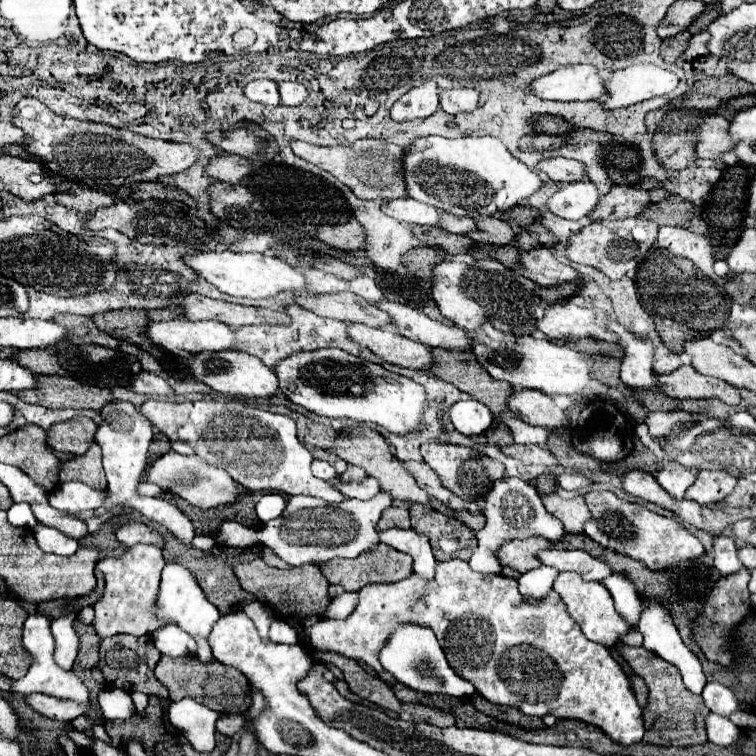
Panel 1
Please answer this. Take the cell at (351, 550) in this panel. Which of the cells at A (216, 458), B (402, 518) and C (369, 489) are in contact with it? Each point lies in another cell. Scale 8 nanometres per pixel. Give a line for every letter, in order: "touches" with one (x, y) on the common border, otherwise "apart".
A: touches (319, 498)
B: touches (379, 518)
C: touches (364, 499)

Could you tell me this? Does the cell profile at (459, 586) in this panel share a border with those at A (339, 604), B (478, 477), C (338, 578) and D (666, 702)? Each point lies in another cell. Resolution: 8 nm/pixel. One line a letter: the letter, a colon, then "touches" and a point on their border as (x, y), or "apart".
A: touches (348, 616)
B: apart
C: touches (385, 583)
D: touches (643, 725)

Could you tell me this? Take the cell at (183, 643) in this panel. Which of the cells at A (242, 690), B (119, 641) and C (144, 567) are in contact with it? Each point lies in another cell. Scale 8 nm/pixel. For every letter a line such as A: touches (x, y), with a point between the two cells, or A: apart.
A: touches (178, 656)
B: touches (154, 644)
C: touches (160, 626)

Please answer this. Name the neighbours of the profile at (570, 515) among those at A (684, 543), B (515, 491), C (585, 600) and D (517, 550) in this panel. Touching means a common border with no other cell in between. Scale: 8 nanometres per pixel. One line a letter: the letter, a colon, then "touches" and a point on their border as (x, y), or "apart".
A: touches (589, 510)
B: touches (552, 514)
C: apart
D: apart

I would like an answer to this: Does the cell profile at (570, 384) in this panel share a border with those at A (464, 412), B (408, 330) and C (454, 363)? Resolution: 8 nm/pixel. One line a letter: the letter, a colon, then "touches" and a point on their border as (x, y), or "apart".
A: apart
B: touches (470, 340)
C: touches (489, 372)

